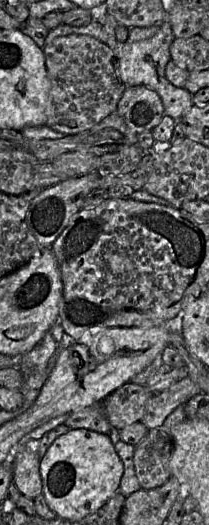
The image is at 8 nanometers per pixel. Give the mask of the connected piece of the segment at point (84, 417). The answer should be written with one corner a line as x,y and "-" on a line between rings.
102,403
81,408
69,414
65,425
70,429
88,429
102,433
115,445
120,441
119,430
105,416

